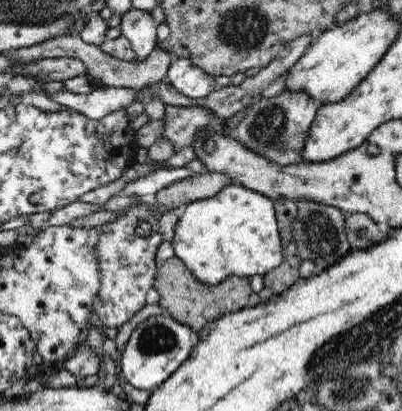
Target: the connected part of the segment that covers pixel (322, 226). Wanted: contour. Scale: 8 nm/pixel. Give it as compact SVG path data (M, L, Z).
M297 201L298 221L292 225L294 237L298 246L299 256L303 260L311 259L316 263L315 275L331 267L335 262L352 250L345 231L345 216L347 213L335 207L311 201Z

